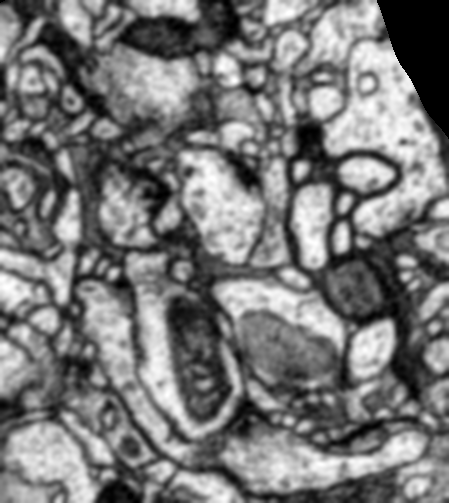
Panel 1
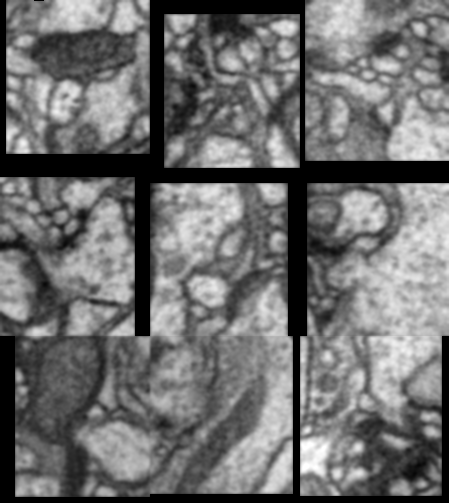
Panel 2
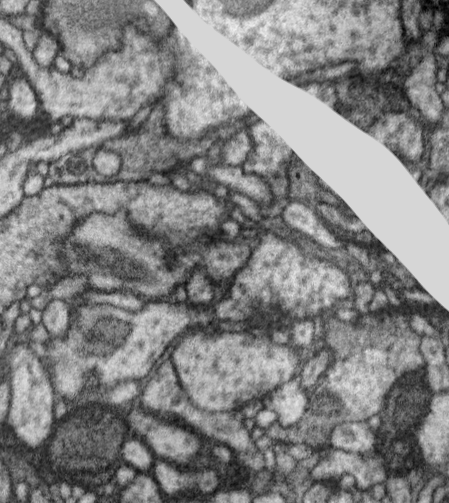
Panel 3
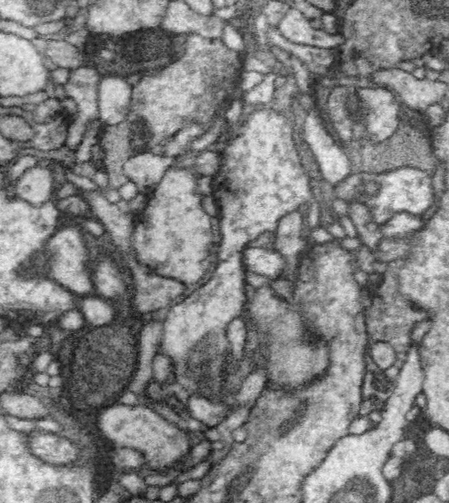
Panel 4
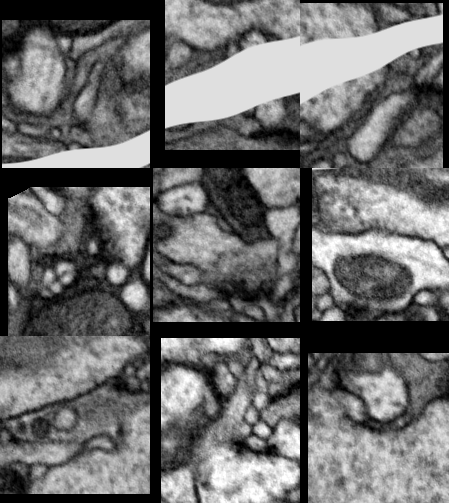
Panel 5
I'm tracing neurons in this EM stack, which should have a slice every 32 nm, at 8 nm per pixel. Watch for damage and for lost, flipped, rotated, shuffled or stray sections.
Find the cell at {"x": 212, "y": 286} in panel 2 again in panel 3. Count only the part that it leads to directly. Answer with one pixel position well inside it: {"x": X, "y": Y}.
{"x": 200, "y": 293}

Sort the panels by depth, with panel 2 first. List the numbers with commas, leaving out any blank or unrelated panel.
2, 5, 4, 3, 1

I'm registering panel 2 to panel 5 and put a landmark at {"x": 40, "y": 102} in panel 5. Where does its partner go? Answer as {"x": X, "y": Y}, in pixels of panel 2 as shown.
{"x": 144, "y": 456}

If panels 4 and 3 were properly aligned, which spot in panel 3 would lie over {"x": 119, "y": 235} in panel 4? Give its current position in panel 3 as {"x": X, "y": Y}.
{"x": 216, "y": 429}

